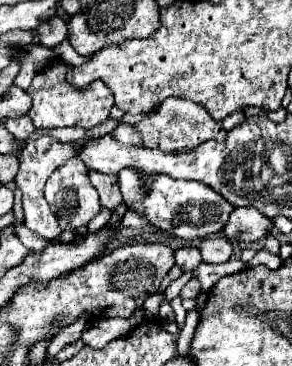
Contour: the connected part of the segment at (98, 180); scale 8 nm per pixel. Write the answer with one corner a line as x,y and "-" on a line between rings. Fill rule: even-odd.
90,170
88,174
90,174
90,180
92,180
94,188
100,194
102,208
114,210
122,202
122,192
120,192
120,186
118,186
118,176
116,174
102,174
102,172
94,172
94,170

